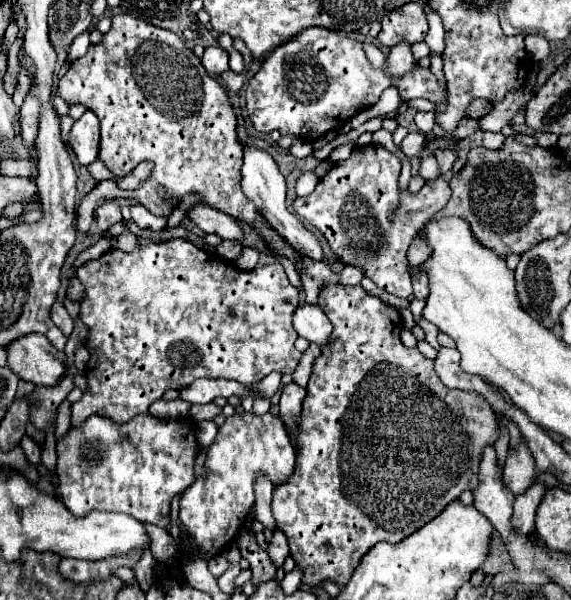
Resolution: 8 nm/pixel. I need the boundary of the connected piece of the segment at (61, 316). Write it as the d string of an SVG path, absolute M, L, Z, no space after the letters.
M56 302L54 304L54 308L52 308L52 314L50 314L50 318L54 320L54 324L66 334L66 336L70 336L70 332L72 332L72 328L74 328L74 322L72 322L72 318L70 318L70 314L68 314L68 310L60 304L60 302Z

